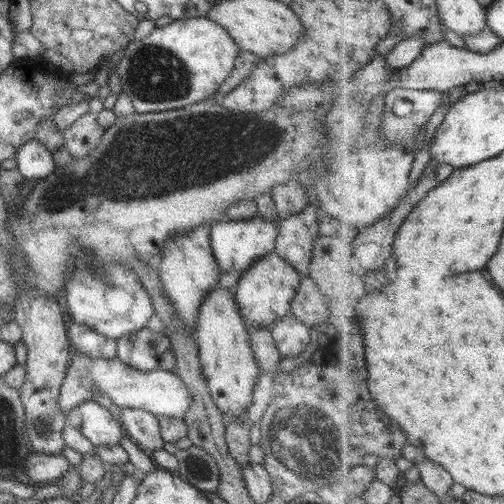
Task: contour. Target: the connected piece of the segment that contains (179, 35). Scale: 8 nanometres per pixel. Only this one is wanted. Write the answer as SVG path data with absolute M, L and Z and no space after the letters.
M206 17L172 20L170 24L162 28L154 27L148 36L139 40L139 42L132 41L124 50L125 52L123 52L123 56L121 56L121 60L119 60L117 65L117 74L119 75L119 82L121 83L121 93L129 97L134 112L139 114L166 111L171 110L171 108L181 108L181 106L187 106L211 98L217 91L217 88L225 81L225 78L232 72L235 58L239 52L238 47L232 42L227 32Z

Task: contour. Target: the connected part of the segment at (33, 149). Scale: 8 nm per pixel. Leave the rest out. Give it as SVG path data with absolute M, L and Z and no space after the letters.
M35 139L19 146L14 157L17 161L16 169L19 174L30 181L45 178L47 174L51 174L55 169L51 152Z

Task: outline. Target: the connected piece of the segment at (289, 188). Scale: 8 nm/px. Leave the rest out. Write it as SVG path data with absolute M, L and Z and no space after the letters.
M295 177L287 180L287 182L275 184L269 193L281 219L289 216L289 214L301 212L309 200L303 186L295 180Z

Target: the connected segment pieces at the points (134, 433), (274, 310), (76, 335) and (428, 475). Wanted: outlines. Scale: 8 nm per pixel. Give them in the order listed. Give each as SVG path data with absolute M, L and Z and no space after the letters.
M120 408L118 421L123 430L143 448L147 450L163 449L163 439L159 435L159 425L156 416L137 408Z
M277 252L255 259L240 273L237 282L237 290L232 298L239 308L239 314L243 316L248 326L265 326L270 328L272 324L289 314L289 302L295 297L299 287L301 274L298 273L289 262L285 262Z
M81 323L67 328L71 347L91 358L112 359L116 357L116 339L107 338Z
M418 454L416 457L420 459L416 460L415 465L420 473L421 481L444 502L451 502L451 497L448 495L451 486L455 484L452 474L439 463L423 455Z

